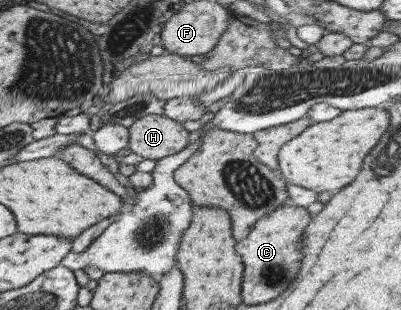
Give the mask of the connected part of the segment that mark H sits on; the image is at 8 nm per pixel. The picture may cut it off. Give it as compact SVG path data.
M164 114L142 116L131 124L127 133L130 152L153 161L177 153L188 142L188 133L181 123Z

